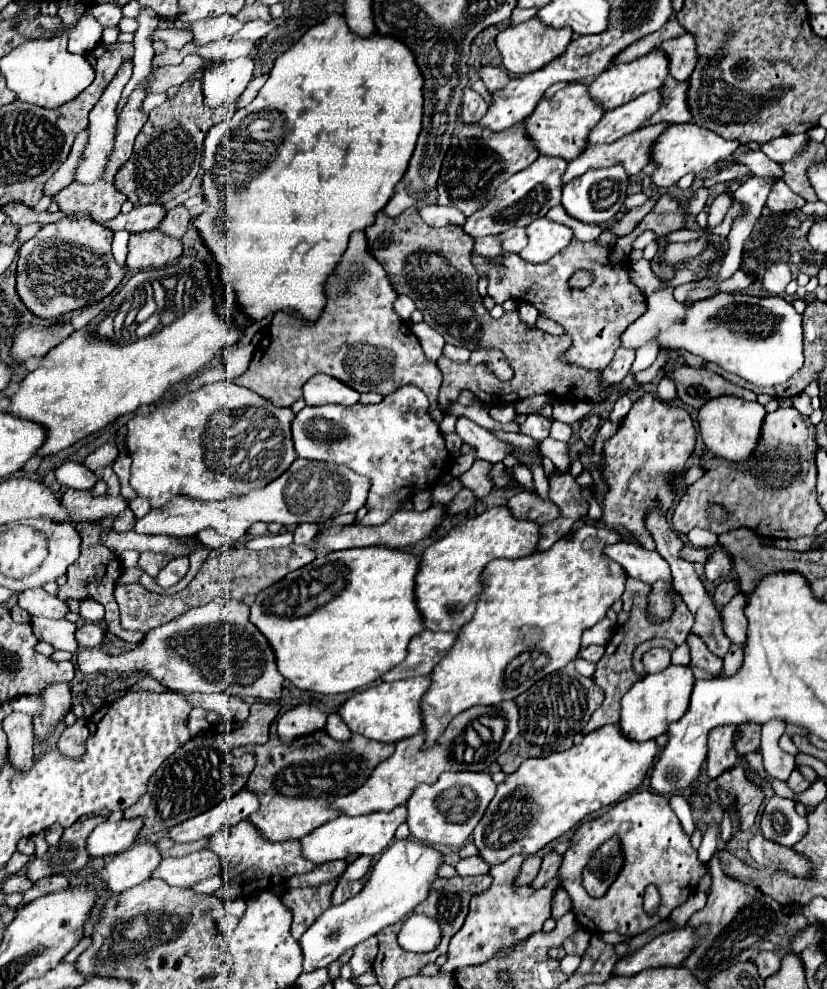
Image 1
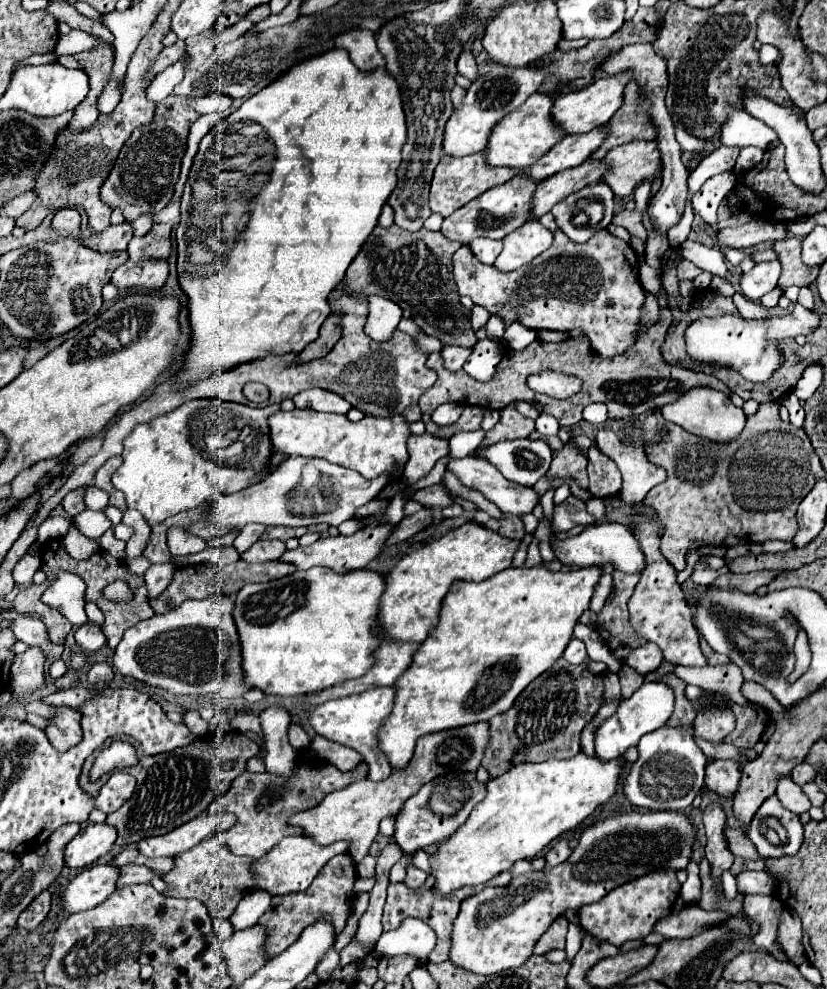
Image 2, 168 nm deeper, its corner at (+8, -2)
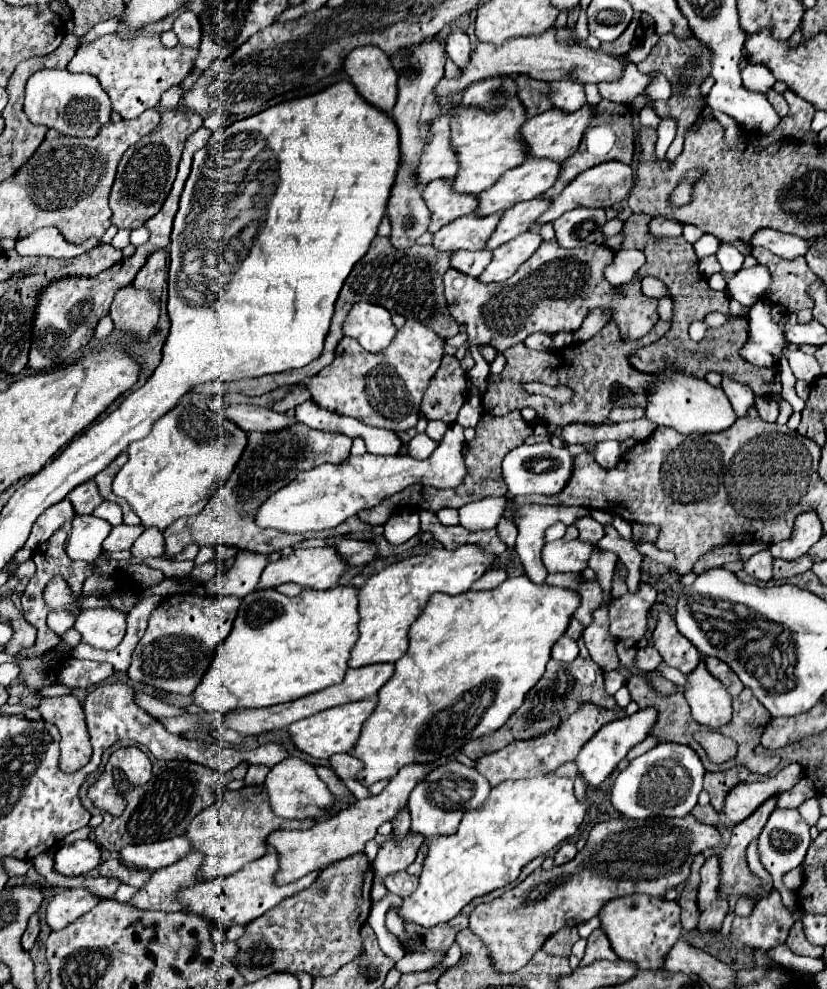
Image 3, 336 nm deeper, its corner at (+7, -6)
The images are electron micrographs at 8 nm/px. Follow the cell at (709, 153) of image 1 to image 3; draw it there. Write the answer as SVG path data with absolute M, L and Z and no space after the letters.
M606 161L602 165L594 165L582 175L578 175L560 195L552 199L550 209L538 219L538 223L548 223L558 219L562 213L574 209L574 207L612 207L620 201L624 201L630 195L630 189L634 187L634 169L620 161Z

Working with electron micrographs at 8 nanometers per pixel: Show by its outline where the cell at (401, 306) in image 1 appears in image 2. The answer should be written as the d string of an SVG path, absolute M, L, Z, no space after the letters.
M369 297L369 315L367 323L363 327L365 335L373 341L387 341L393 337L393 331L397 329L401 321L401 309L397 303L383 299L383 297Z

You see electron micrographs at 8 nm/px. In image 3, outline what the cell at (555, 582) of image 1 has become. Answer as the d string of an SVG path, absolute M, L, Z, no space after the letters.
M526 575L510 577L502 585L498 585L496 589L490 589L490 591L466 591L466 593L460 593L460 595L454 595L454 597L446 595L446 593L434 593L430 603L424 607L422 615L410 627L410 647L408 647L406 655L394 663L392 679L382 687L382 691L378 691L378 703L376 703L372 719L366 719L366 723L362 727L358 747L354 751L350 751L350 755L358 757L364 763L364 771L360 773L360 781L366 787L370 787L376 781L392 779L406 763L432 763L432 761L444 759L448 755L458 753L458 749L462 749L470 739L482 737L482 735L502 727L502 723L506 723L506 719L522 705L522 699L524 699L526 691L530 691L530 687L534 687L534 683L544 673L546 663L550 661L552 647L566 633L566 629L570 625L570 619L572 619L574 611L578 609L578 605L580 605L580 595L578 595L576 589L552 587L552 585L546 585L546 583L538 585L538 583L530 581Z

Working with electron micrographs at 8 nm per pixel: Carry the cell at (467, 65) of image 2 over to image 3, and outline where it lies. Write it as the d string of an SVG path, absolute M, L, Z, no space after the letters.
M458 29L452 31L446 37L446 51L448 51L448 57L460 69L464 69L470 63L470 41L468 41L468 35L462 33L462 31L458 31Z

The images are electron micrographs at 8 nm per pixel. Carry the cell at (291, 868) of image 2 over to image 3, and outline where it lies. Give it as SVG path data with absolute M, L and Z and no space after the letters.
M266 853L264 857L260 857L258 861L248 863L244 869L228 875L228 877L220 877L220 879L212 879L212 881L202 881L196 883L194 887L188 887L180 893L180 901L186 905L186 909L190 913L198 913L200 917L212 917L222 929L228 929L236 923L246 925L252 919L264 915L266 911L270 911L272 907L276 907L280 901L284 901L290 895L296 895L304 889L308 889L320 871L312 871L310 875L288 883L288 885L278 885L274 883L274 877L280 869L280 855L278 853Z

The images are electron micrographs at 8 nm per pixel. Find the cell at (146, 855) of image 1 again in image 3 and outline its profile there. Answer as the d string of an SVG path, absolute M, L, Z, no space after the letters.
M76 887L76 889L64 889L62 893L54 895L52 901L48 903L46 909L46 923L50 925L52 931L58 931L78 919L80 915L88 913L98 905L100 897L94 895L86 887Z

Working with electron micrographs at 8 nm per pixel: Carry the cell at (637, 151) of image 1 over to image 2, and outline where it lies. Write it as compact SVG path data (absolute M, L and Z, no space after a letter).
M585 161L581 167L565 169L557 175L551 175L549 179L541 181L533 193L533 207L531 207L531 219L539 219L541 215L549 213L553 205L557 205L561 199L569 197L573 191L579 191L585 185L597 183L603 175L605 165L601 161Z

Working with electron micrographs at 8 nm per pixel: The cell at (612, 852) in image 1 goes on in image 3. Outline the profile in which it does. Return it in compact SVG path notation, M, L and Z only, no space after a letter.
M692 815L682 819L610 819L594 825L584 849L578 851L574 861L552 867L550 871L536 869L500 897L476 905L470 913L468 929L480 937L498 973L518 971L562 927L574 927L596 917L602 905L616 897L632 893L664 895L688 879L698 853L720 849L722 845L718 829L696 821Z

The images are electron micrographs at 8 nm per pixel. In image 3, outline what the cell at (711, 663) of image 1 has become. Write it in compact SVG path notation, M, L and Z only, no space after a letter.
M654 603L648 615L656 621L652 645L658 647L658 653L662 655L664 663L680 669L686 675L692 673L700 663L700 653L682 633L678 633L670 607L666 603Z

